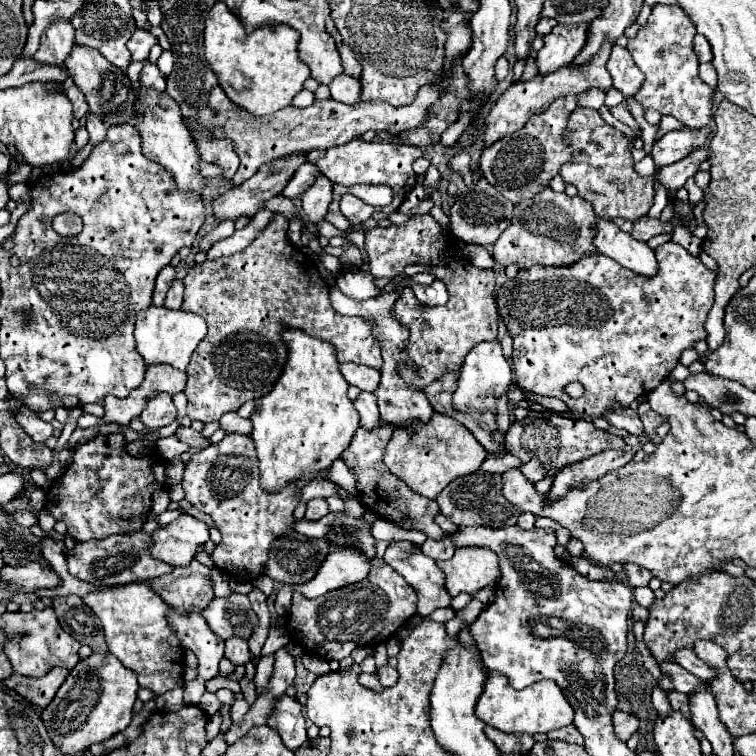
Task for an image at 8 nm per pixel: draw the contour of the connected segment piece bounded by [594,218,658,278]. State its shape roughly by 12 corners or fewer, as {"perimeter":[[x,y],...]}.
{"perimeter":[[598,220],[600,254],[646,278],[658,274],[654,250],[614,222]]}

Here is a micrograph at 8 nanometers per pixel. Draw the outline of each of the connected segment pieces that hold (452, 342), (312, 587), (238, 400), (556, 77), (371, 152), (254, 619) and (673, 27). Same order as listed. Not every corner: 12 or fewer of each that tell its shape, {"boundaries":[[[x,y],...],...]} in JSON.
{"boundaries":[[[430,214],[366,236],[370,272],[434,264],[444,306],[410,288],[394,306],[426,388],[496,338],[494,270],[456,254]],[[354,548],[326,556],[292,590],[314,600],[364,580],[370,560]],[[276,214],[248,248],[192,266],[182,310],[208,334],[190,420],[266,396],[282,332],[380,370],[374,322],[332,308]],[[612,44],[586,64],[512,84],[484,122],[486,146],[554,100],[610,90]],[[366,142],[308,152],[334,184],[386,184],[396,212],[416,184],[418,146]],[[248,596],[216,598],[202,616],[222,640],[248,640],[258,616]],[[656,4],[626,48],[646,82],[644,110],[688,128],[712,118],[694,22]]]}

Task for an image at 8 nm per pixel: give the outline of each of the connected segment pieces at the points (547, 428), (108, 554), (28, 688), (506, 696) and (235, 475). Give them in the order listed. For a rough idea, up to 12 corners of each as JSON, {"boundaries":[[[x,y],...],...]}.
{"boundaries":[[[552,412],[514,422],[506,450],[534,484],[606,450],[608,432]],[[152,534],[76,542],[68,572],[94,586],[164,576]],[[68,668],[42,678],[12,674],[4,686],[32,706],[46,708],[64,684]],[[488,672],[476,714],[508,734],[572,724],[558,684],[510,688]],[[250,436],[192,454],[182,488],[222,534],[230,578],[262,576],[290,532],[296,486],[258,484]]]}

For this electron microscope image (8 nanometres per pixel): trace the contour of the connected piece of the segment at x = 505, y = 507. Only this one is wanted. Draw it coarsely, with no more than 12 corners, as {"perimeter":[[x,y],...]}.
{"perimeter":[[480,470],[436,500],[456,526],[514,526],[502,474]]}

